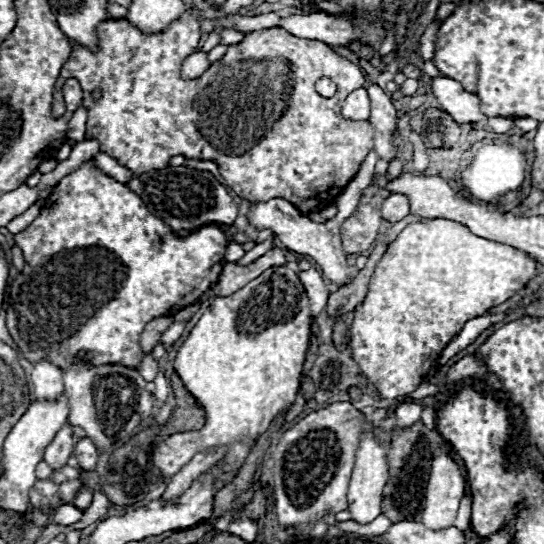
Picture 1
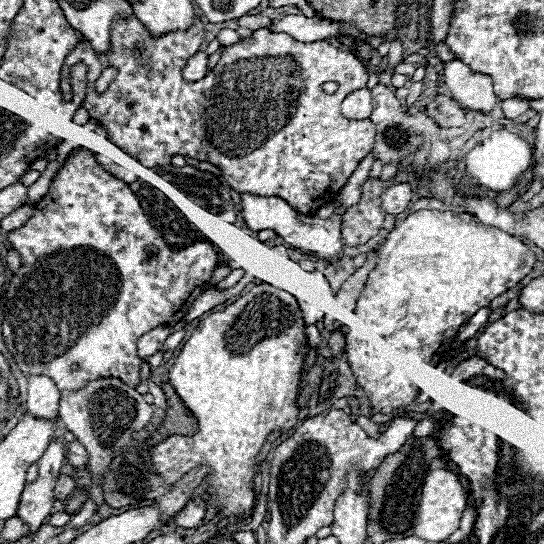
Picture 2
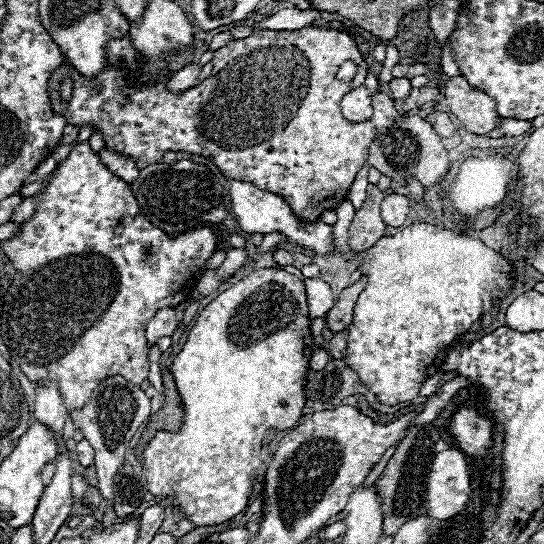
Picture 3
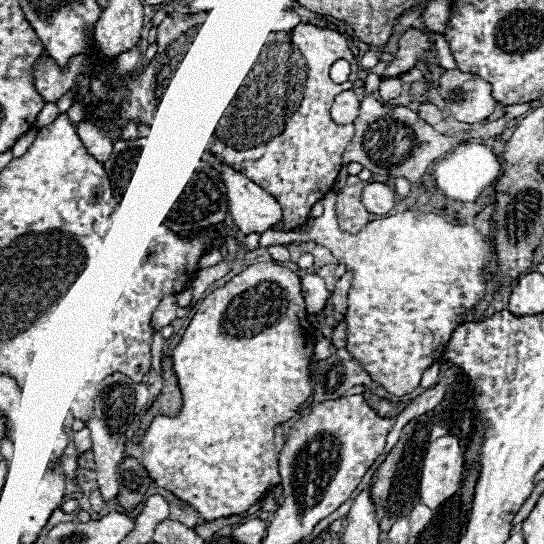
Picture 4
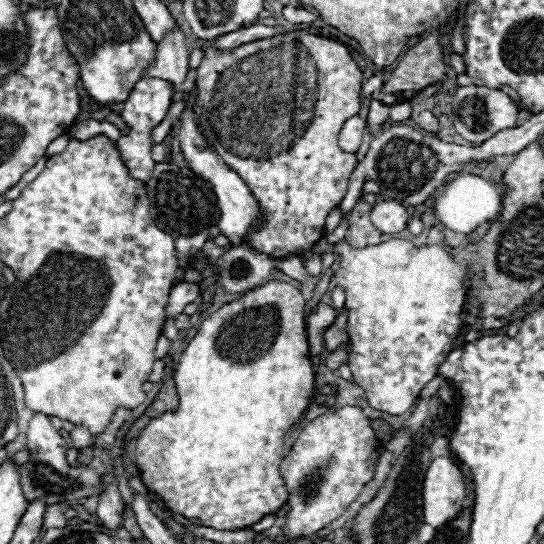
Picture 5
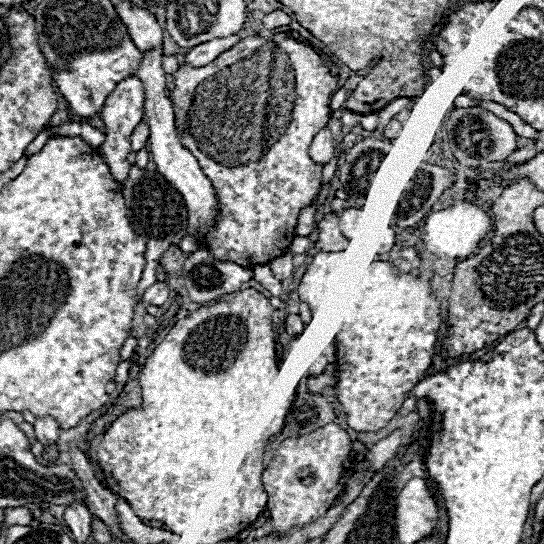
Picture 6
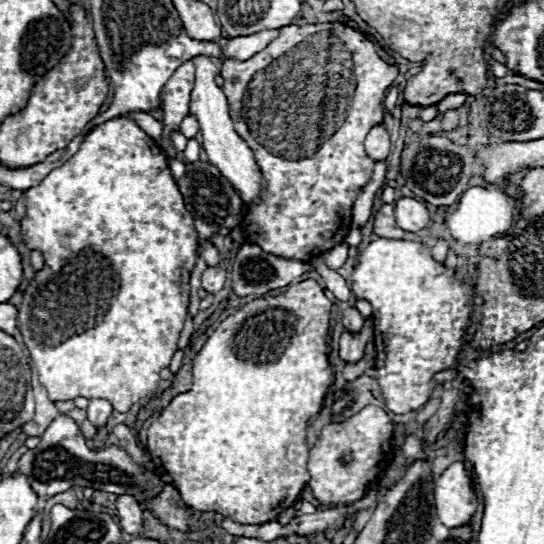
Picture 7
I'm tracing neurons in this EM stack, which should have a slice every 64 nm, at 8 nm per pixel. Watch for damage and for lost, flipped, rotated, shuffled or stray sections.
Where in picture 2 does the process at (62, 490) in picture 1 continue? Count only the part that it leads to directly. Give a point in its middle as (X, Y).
(65, 485)

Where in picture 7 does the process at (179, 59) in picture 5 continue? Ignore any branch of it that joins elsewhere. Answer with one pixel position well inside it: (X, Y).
(234, 158)

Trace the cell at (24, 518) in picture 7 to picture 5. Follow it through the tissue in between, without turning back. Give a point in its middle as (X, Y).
(0, 510)

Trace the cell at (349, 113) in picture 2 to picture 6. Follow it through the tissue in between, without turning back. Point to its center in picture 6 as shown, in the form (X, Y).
(321, 150)

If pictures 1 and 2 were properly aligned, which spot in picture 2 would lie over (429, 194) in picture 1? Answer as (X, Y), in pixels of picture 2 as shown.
(434, 181)

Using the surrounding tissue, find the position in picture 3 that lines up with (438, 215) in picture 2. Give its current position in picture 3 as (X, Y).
(431, 226)

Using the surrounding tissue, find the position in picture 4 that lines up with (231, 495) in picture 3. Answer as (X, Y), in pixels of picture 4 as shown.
(244, 483)

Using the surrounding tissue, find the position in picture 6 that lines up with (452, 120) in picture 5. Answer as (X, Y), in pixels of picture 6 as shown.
(446, 142)

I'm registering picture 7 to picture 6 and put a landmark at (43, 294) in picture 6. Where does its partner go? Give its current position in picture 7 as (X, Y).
(100, 284)

